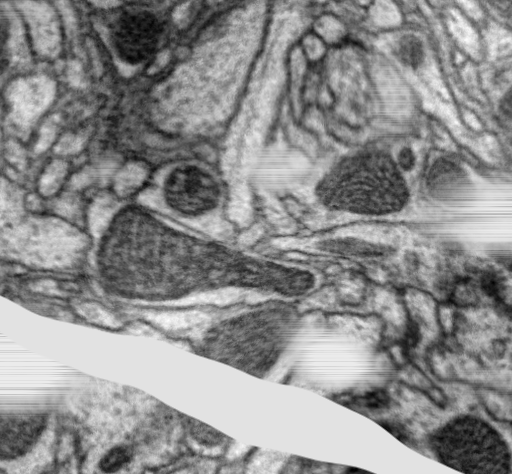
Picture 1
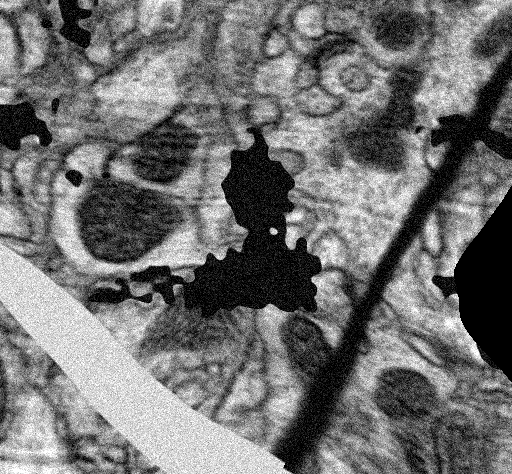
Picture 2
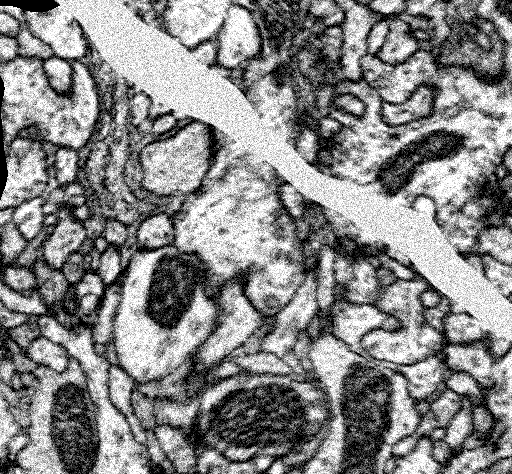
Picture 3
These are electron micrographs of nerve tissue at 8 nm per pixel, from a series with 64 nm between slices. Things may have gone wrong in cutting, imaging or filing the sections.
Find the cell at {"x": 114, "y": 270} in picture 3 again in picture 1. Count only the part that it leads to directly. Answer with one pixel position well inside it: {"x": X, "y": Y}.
{"x": 85, "y": 176}

